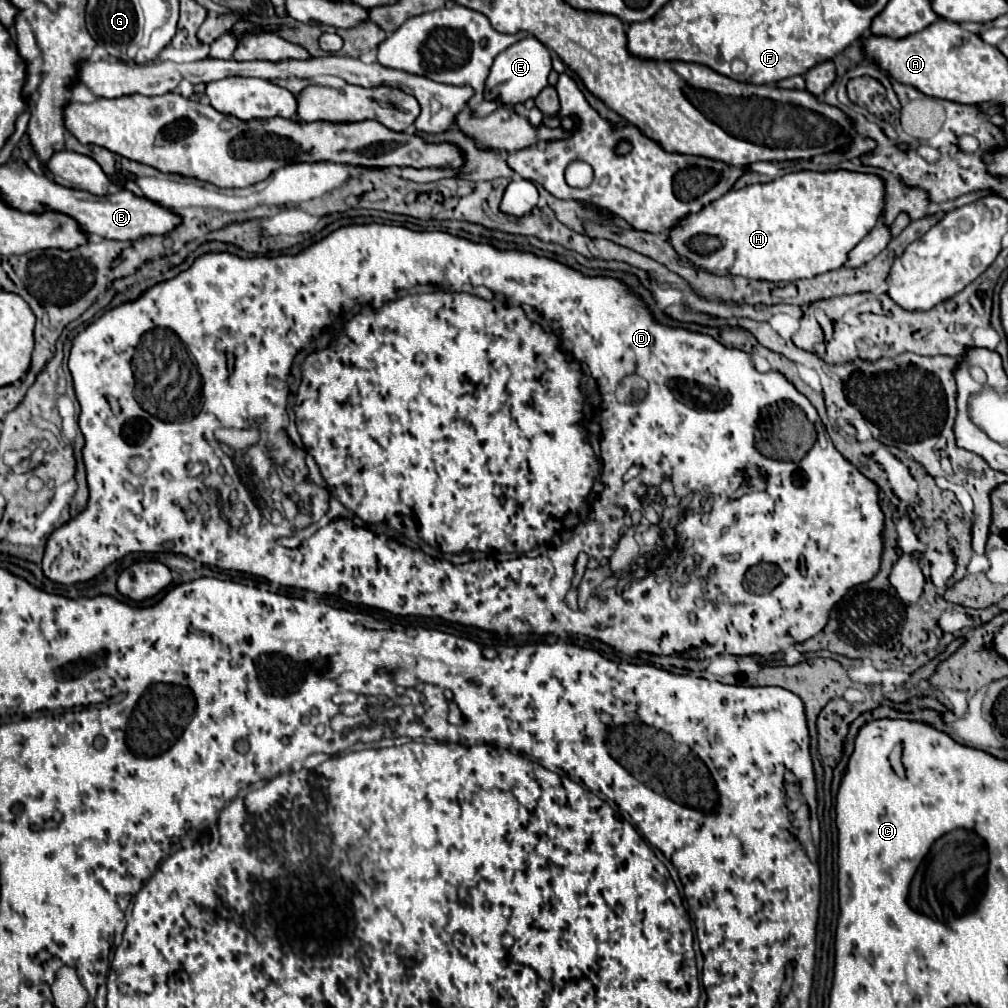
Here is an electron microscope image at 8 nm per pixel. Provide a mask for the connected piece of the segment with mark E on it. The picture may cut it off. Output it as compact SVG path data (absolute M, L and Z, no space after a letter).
M527 35L525 39L517 41L509 49L505 49L493 63L491 75L487 79L487 99L499 99L503 105L517 105L525 103L531 97L537 97L543 87L547 87L547 75L551 71L551 53L549 49L535 39L533 35Z

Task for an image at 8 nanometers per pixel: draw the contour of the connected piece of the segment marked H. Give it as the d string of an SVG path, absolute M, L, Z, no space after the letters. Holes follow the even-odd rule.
M793 171L777 177L769 183L747 185L743 189L733 189L719 197L717 201L703 207L699 213L689 215L677 227L671 229L669 237L675 251L681 257L691 259L695 265L703 267L715 275L741 275L749 279L765 281L797 281L805 277L815 277L847 263L847 255L859 239L863 239L881 219L885 211L885 181L875 173L859 171ZM695 235L717 237L721 247L709 255L701 255L691 249L689 241Z

